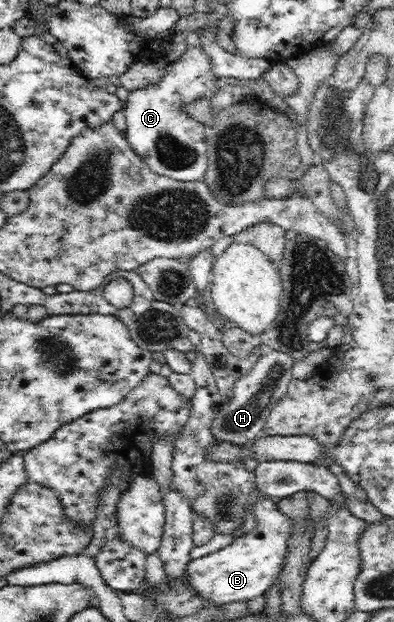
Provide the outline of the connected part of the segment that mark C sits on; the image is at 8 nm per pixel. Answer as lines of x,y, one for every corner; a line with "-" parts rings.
187,45
177,61
166,64
161,79
127,94
124,108
126,139
155,173
182,182
203,179
208,170
204,124
189,115
189,106
197,100
212,98
220,83
221,78
215,74
209,54
201,46

